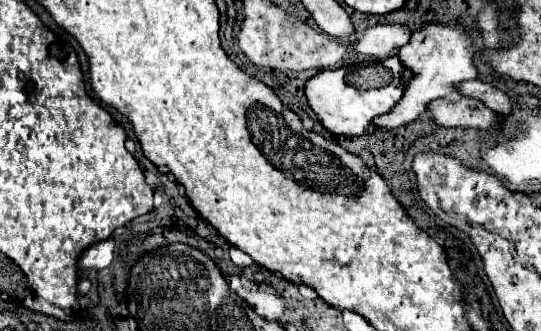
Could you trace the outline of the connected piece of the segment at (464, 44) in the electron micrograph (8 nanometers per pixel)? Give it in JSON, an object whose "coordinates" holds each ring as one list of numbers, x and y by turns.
{"coordinates":[[459,21,449,23,449,25,441,25,441,23,423,25,421,31,415,31,411,35,409,43,399,51,401,65,405,65,405,69,409,69,413,73,409,85,405,87,405,93,391,111,375,117,373,125,381,131,391,131,391,129,397,129,401,125,409,125,411,121,415,121,425,111,427,103,431,103,433,99,461,97,457,93,455,85,477,77,477,69,473,65,473,55,475,55,473,39]]}

